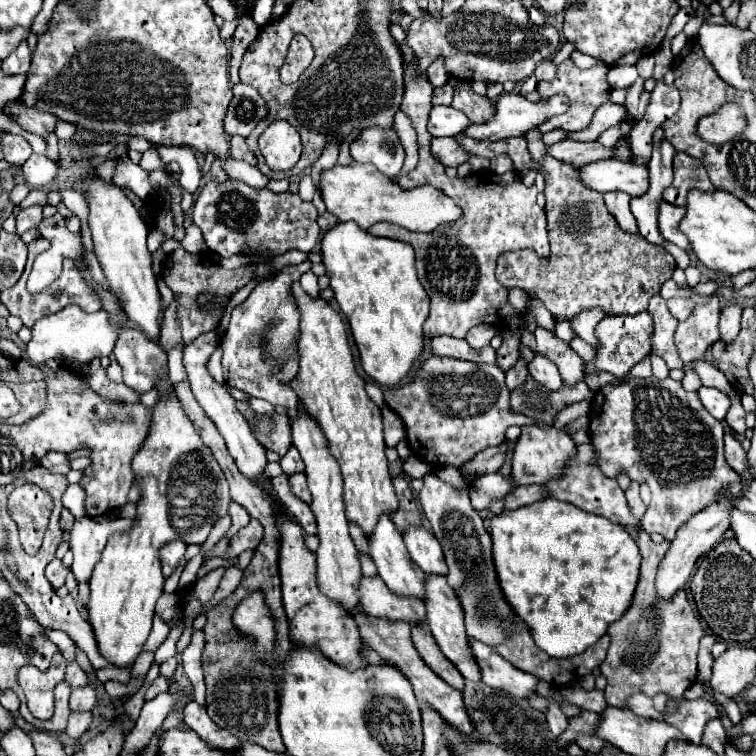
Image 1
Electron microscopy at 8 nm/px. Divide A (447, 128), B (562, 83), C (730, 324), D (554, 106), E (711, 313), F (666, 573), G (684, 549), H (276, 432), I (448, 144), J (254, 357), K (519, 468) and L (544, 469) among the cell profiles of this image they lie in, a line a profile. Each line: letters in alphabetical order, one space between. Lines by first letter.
A
B
C
D
E
F G
H
I
J
K L

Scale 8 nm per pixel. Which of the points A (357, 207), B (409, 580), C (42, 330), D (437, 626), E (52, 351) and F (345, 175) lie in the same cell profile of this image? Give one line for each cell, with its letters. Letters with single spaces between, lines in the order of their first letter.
A F
B
C E
D

